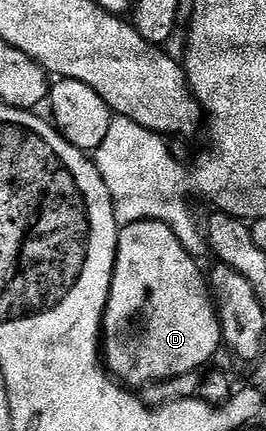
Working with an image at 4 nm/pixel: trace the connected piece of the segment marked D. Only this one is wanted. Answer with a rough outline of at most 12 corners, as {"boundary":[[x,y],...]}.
{"boundary":[[168,225],[118,232],[100,358],[130,389],[205,368],[222,322]]}

